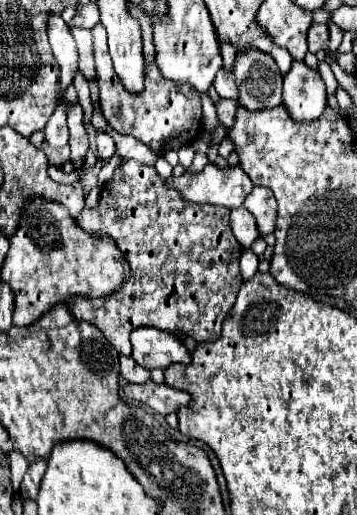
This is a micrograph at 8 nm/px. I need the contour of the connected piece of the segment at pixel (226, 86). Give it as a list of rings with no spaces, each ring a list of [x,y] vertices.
[[[219,70],[217,76],[215,76],[215,82],[213,82],[217,94],[221,98],[231,98],[231,100],[237,100],[237,86],[235,86],[235,78],[231,72],[225,72],[225,70]]]

